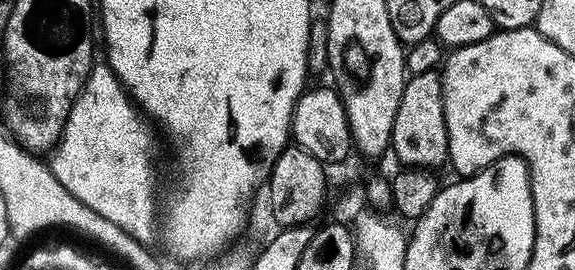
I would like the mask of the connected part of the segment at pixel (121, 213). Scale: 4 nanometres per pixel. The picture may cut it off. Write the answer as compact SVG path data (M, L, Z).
M96 62L48 162L54 176L73 197L145 244L151 243L156 234L154 140L149 127L109 64Z

